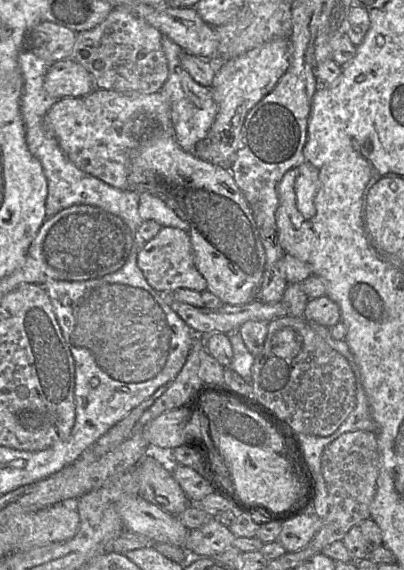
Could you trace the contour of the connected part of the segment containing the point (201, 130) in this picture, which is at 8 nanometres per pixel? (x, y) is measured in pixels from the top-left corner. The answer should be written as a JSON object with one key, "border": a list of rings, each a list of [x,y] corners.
{"border":[[[167,36],[162,38],[162,46],[168,61],[168,77],[159,90],[166,96],[171,106],[173,135],[182,150],[192,152],[194,145],[204,139],[214,122],[218,106],[210,87],[196,82],[182,67],[181,56],[184,50]]]}

